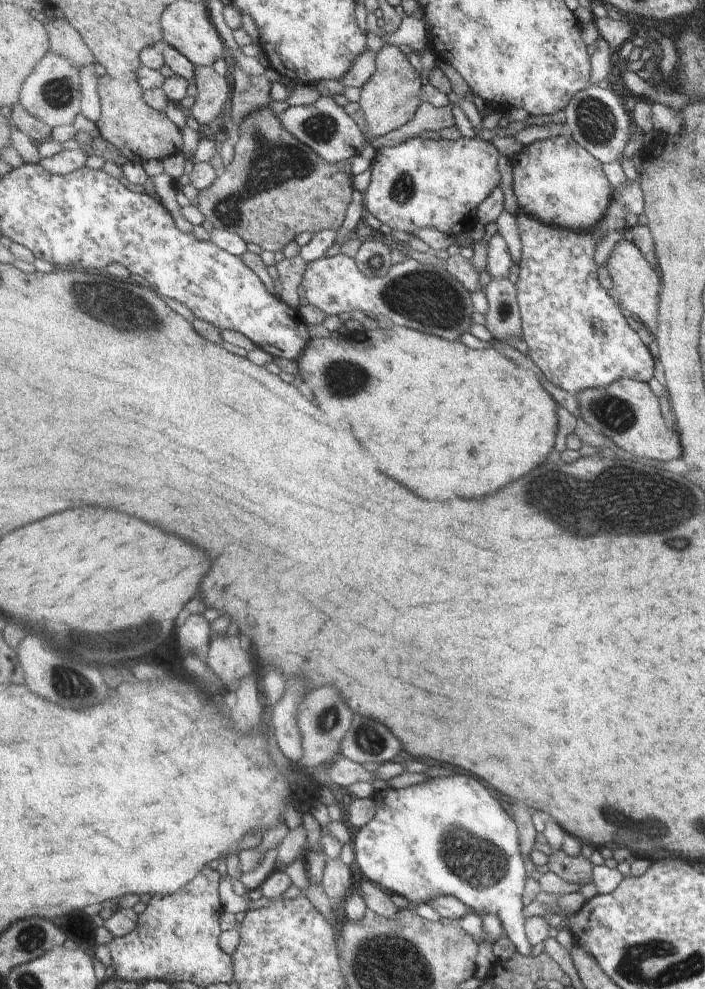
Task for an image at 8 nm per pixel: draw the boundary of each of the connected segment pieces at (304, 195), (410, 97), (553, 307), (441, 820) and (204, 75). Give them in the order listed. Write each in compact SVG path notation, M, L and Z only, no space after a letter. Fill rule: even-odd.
M269 107L248 117L241 125L240 136L234 139L237 148L234 162L220 172L216 184L201 191L201 199L196 204L214 228L237 232L249 243L275 253L282 252L304 232L315 235L325 230L338 231L344 226L355 190L352 187L356 180L353 159L331 163L286 130L279 116Z
M386 44L378 53L377 70L361 89L363 111L373 136L384 137L417 117L423 103L424 74L418 72L407 55L396 45Z
M638 179L631 180L622 188L615 188L613 205L594 231L575 231L557 227L543 223L540 219L522 211L516 215L523 242L521 275L517 287L523 312L524 338L528 341L531 358L550 382L573 395L578 396L586 389L609 387L621 378L628 377L649 383L656 376L655 354L639 331L634 328L634 323L624 316L620 302L603 287L599 277L601 266L596 262L596 246L600 236L608 230L628 229L626 216L631 212L642 216L646 212L646 207L647 196L643 183Z
M453 774L430 778L403 789L386 788L373 792L372 796L379 802L380 808L353 839L356 862L370 881L392 894L405 896L412 907L441 896L455 896L474 912L499 916L504 923L506 936L512 938L524 956L537 956L541 952L530 942L526 924L524 895L529 877L521 847L521 831L512 813L504 809L489 788L476 778Z
M202 65L197 66L192 82L198 86L199 95L191 112L200 124L212 124L232 99L233 86L213 67Z

